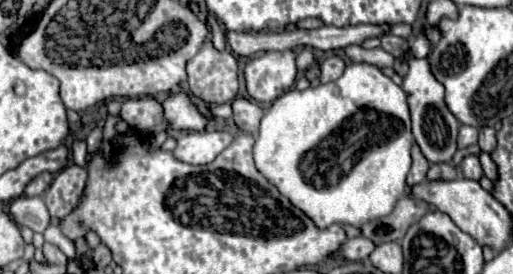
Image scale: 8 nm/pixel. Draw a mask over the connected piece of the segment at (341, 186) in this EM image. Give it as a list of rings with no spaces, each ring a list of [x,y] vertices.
[[[350,63],[344,71],[344,75],[332,83],[320,83],[316,87],[308,87],[304,91],[298,91],[298,89],[290,89],[286,91],[284,95],[280,95],[272,105],[270,109],[264,113],[262,121],[260,121],[260,135],[254,143],[254,163],[256,163],[256,169],[284,195],[288,197],[288,201],[298,207],[300,211],[304,211],[318,229],[328,229],[330,225],[334,223],[340,223],[340,225],[364,225],[372,219],[378,219],[378,217],[384,217],[388,215],[396,201],[406,195],[406,175],[410,171],[410,149],[414,145],[414,139],[412,139],[412,133],[410,133],[410,113],[408,113],[408,103],[406,103],[406,95],[404,91],[392,83],[390,77],[382,75],[382,71],[374,65],[368,65],[368,63]]]

